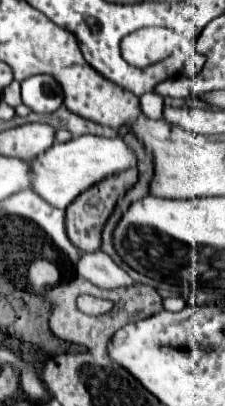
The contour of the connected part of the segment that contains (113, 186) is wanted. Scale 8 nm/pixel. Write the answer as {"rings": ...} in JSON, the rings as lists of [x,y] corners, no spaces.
{"rings":[[[138,170],[122,172],[122,176],[112,176],[112,180],[102,180],[98,188],[90,188],[90,192],[84,192],[84,196],[78,196],[70,208],[66,208],[66,230],[70,240],[84,252],[96,252],[102,246],[102,230],[110,214],[114,212],[118,200],[138,182]]]}

